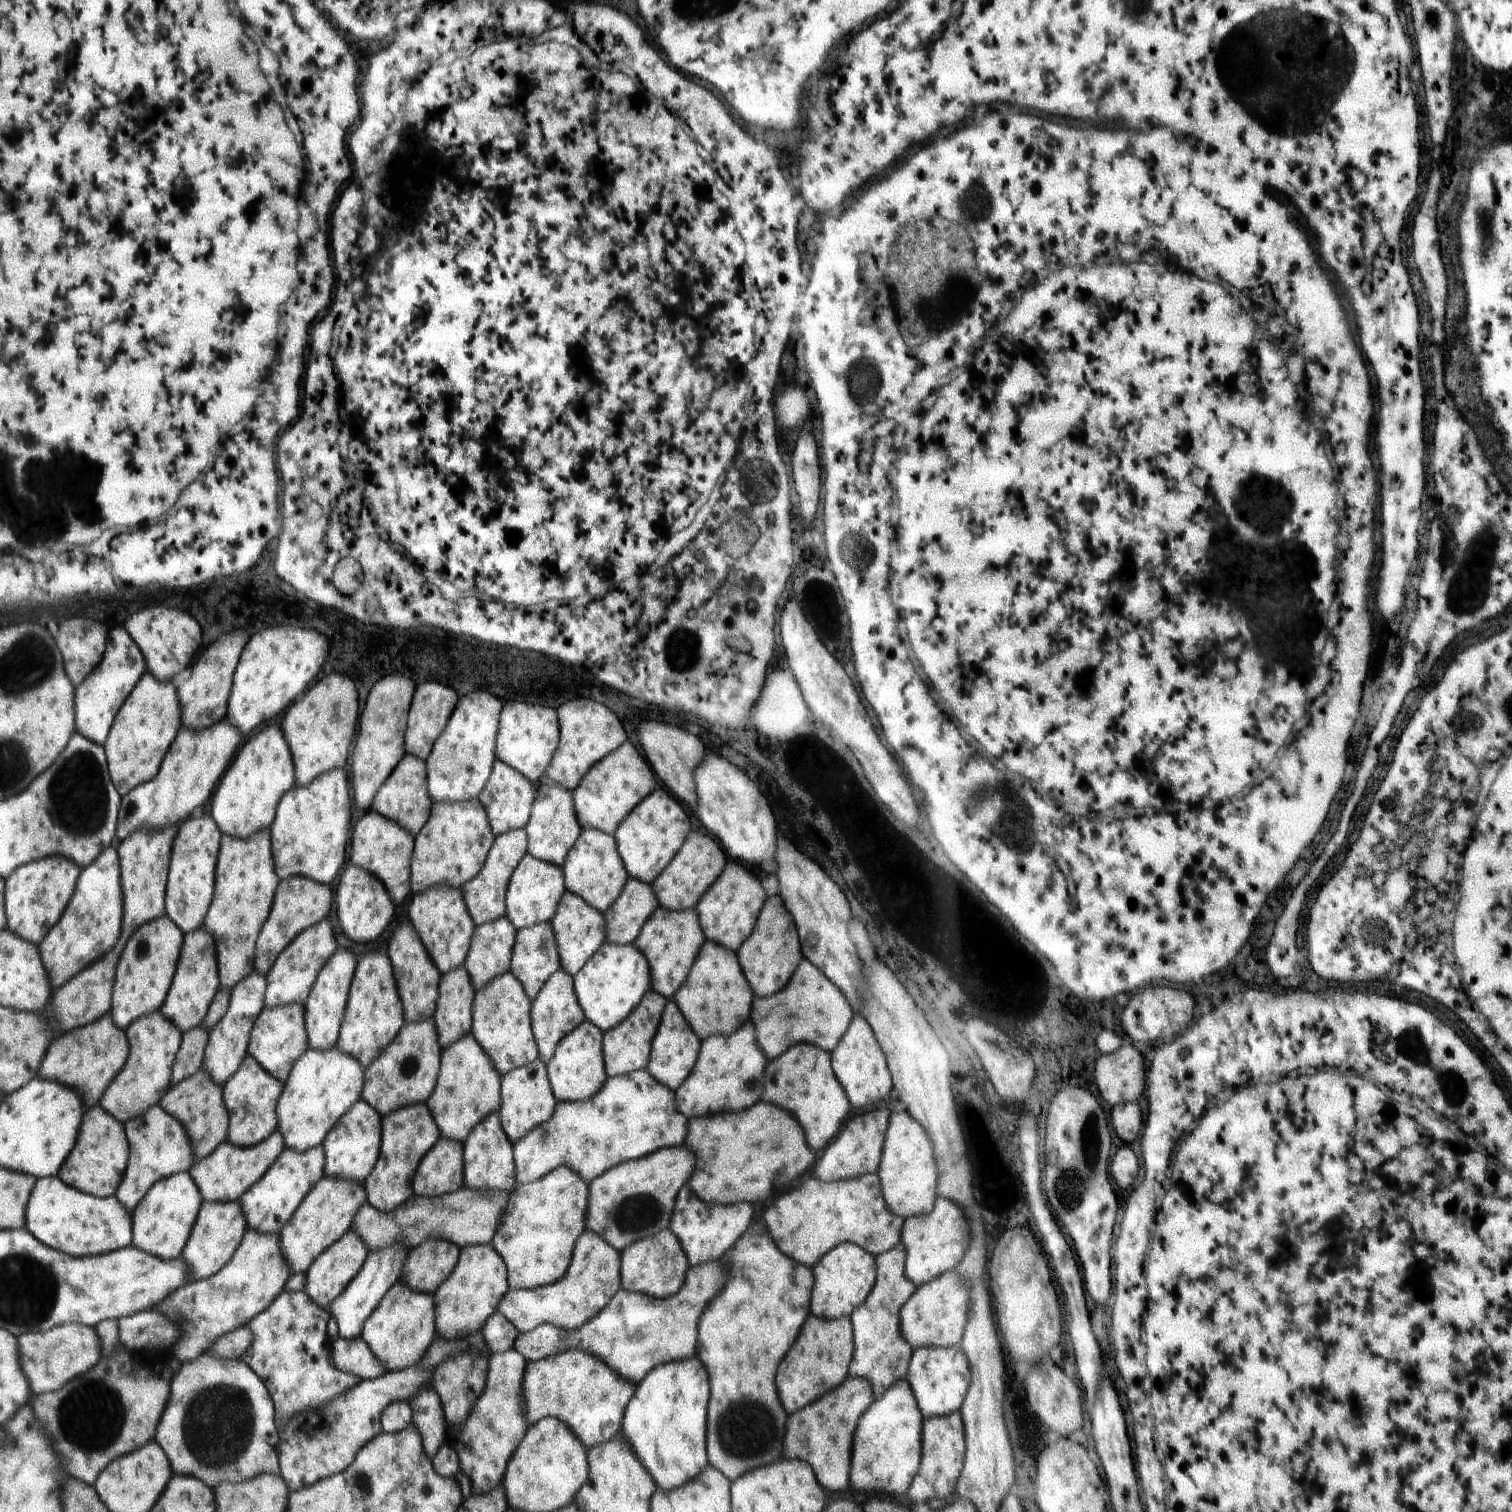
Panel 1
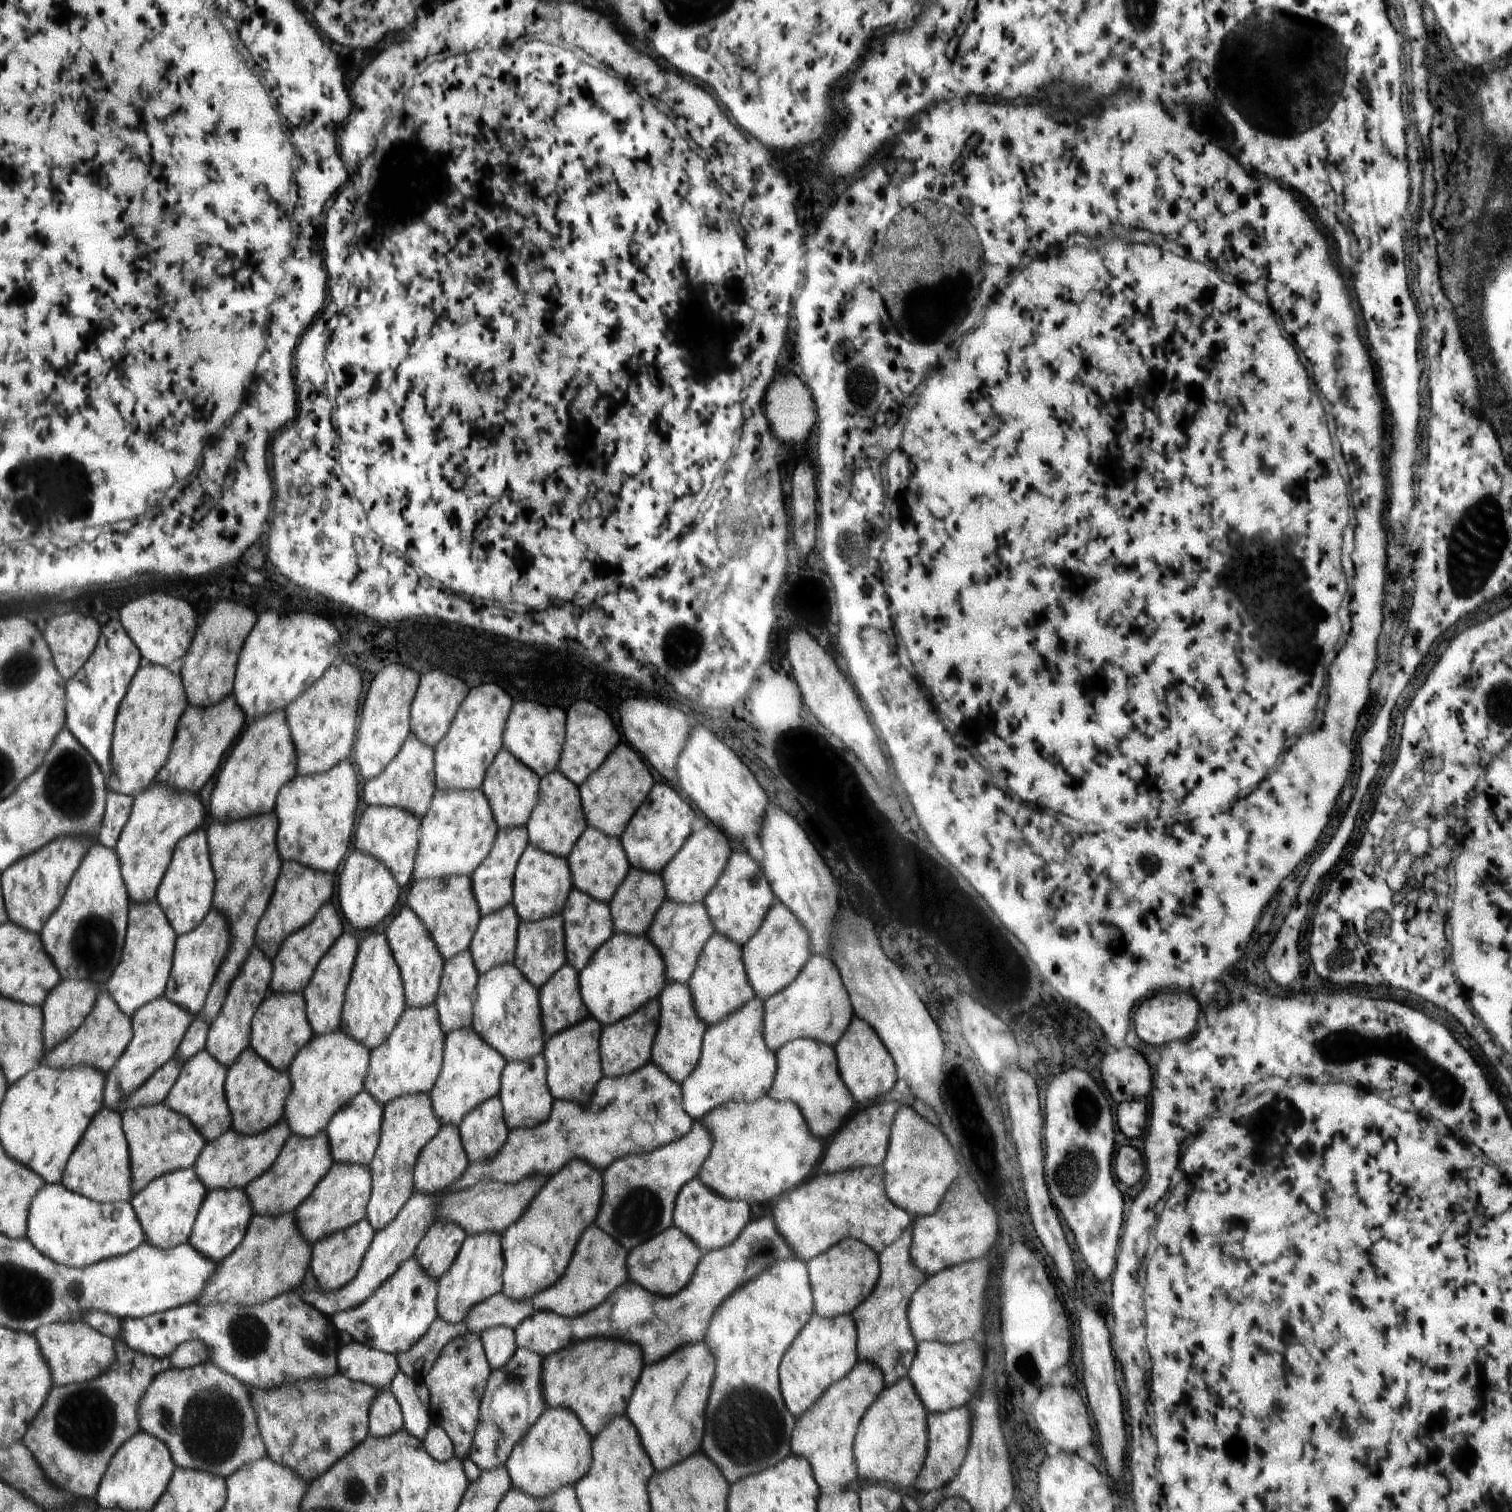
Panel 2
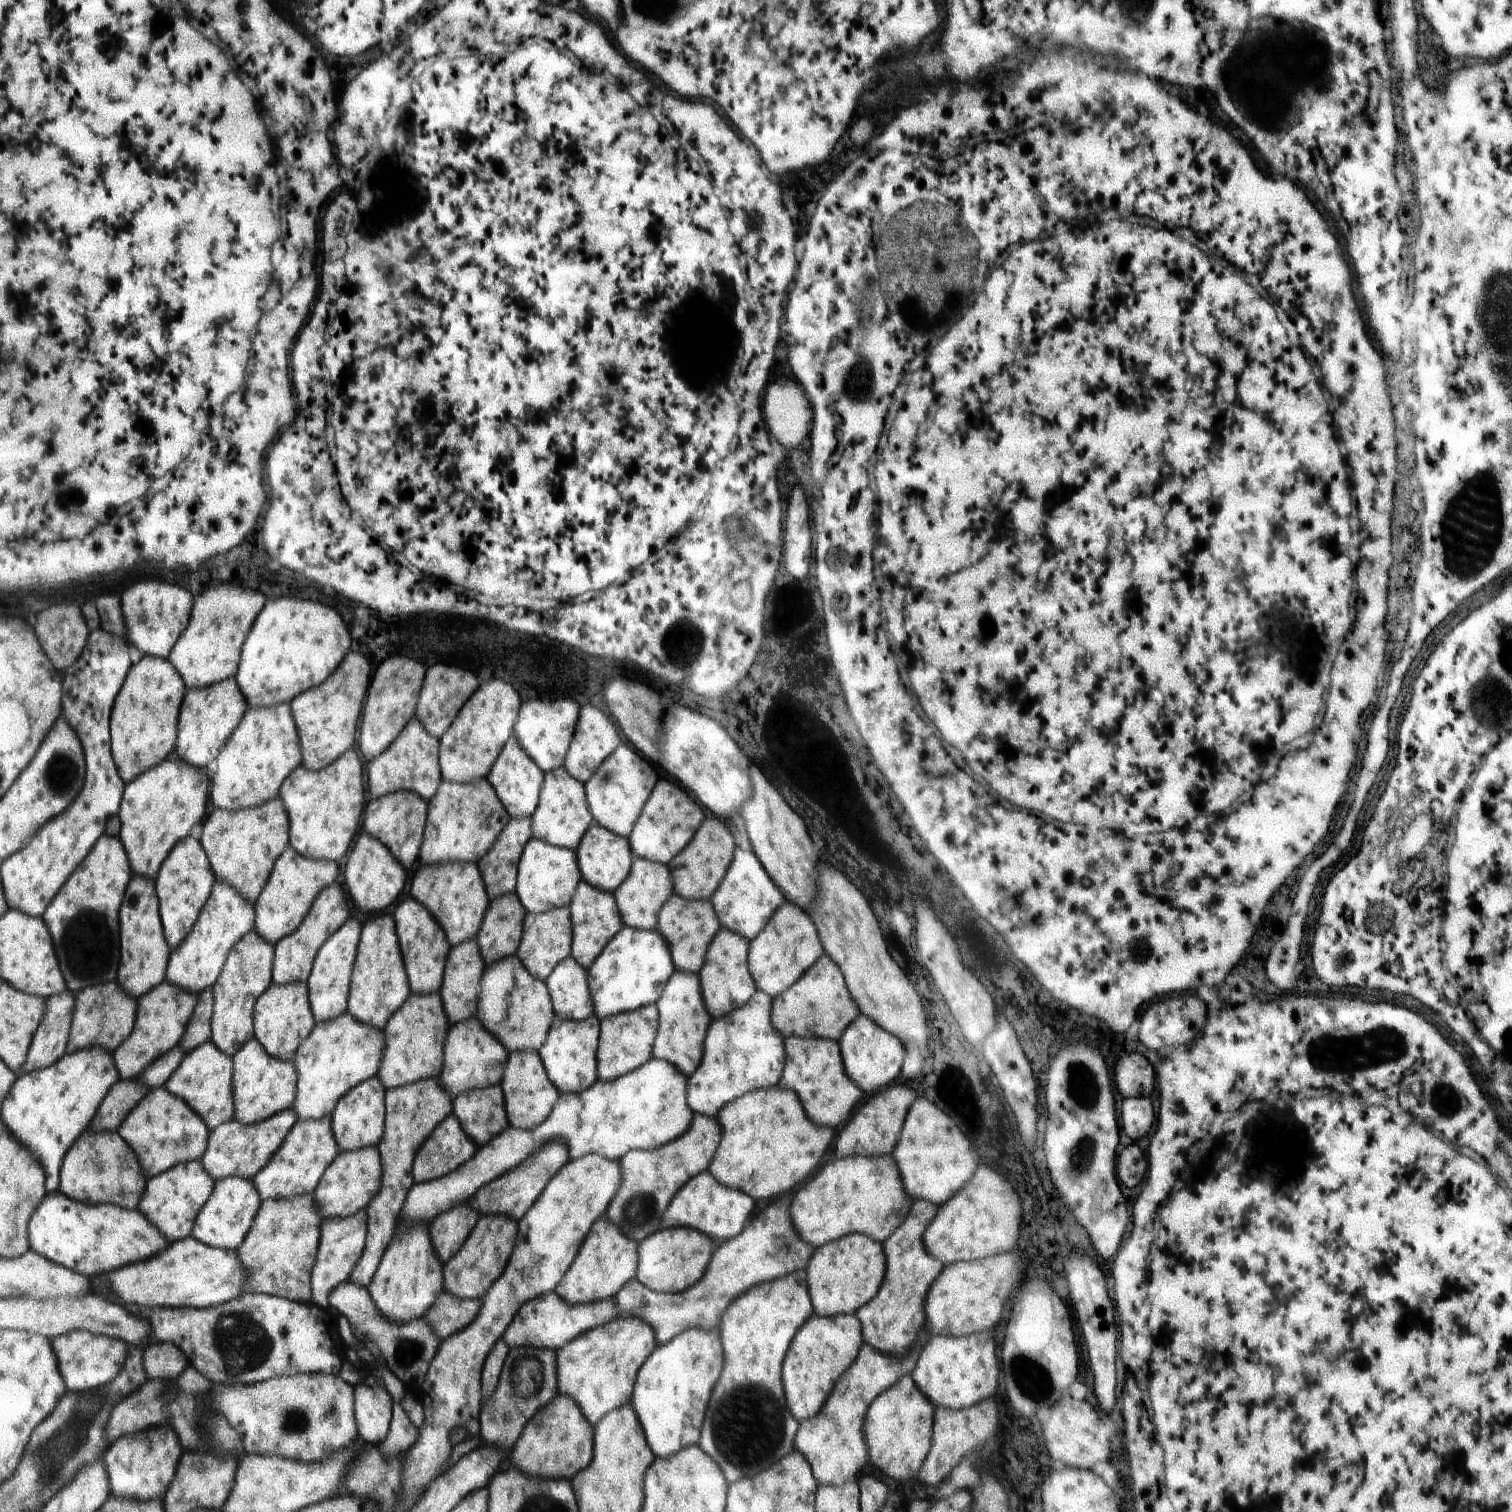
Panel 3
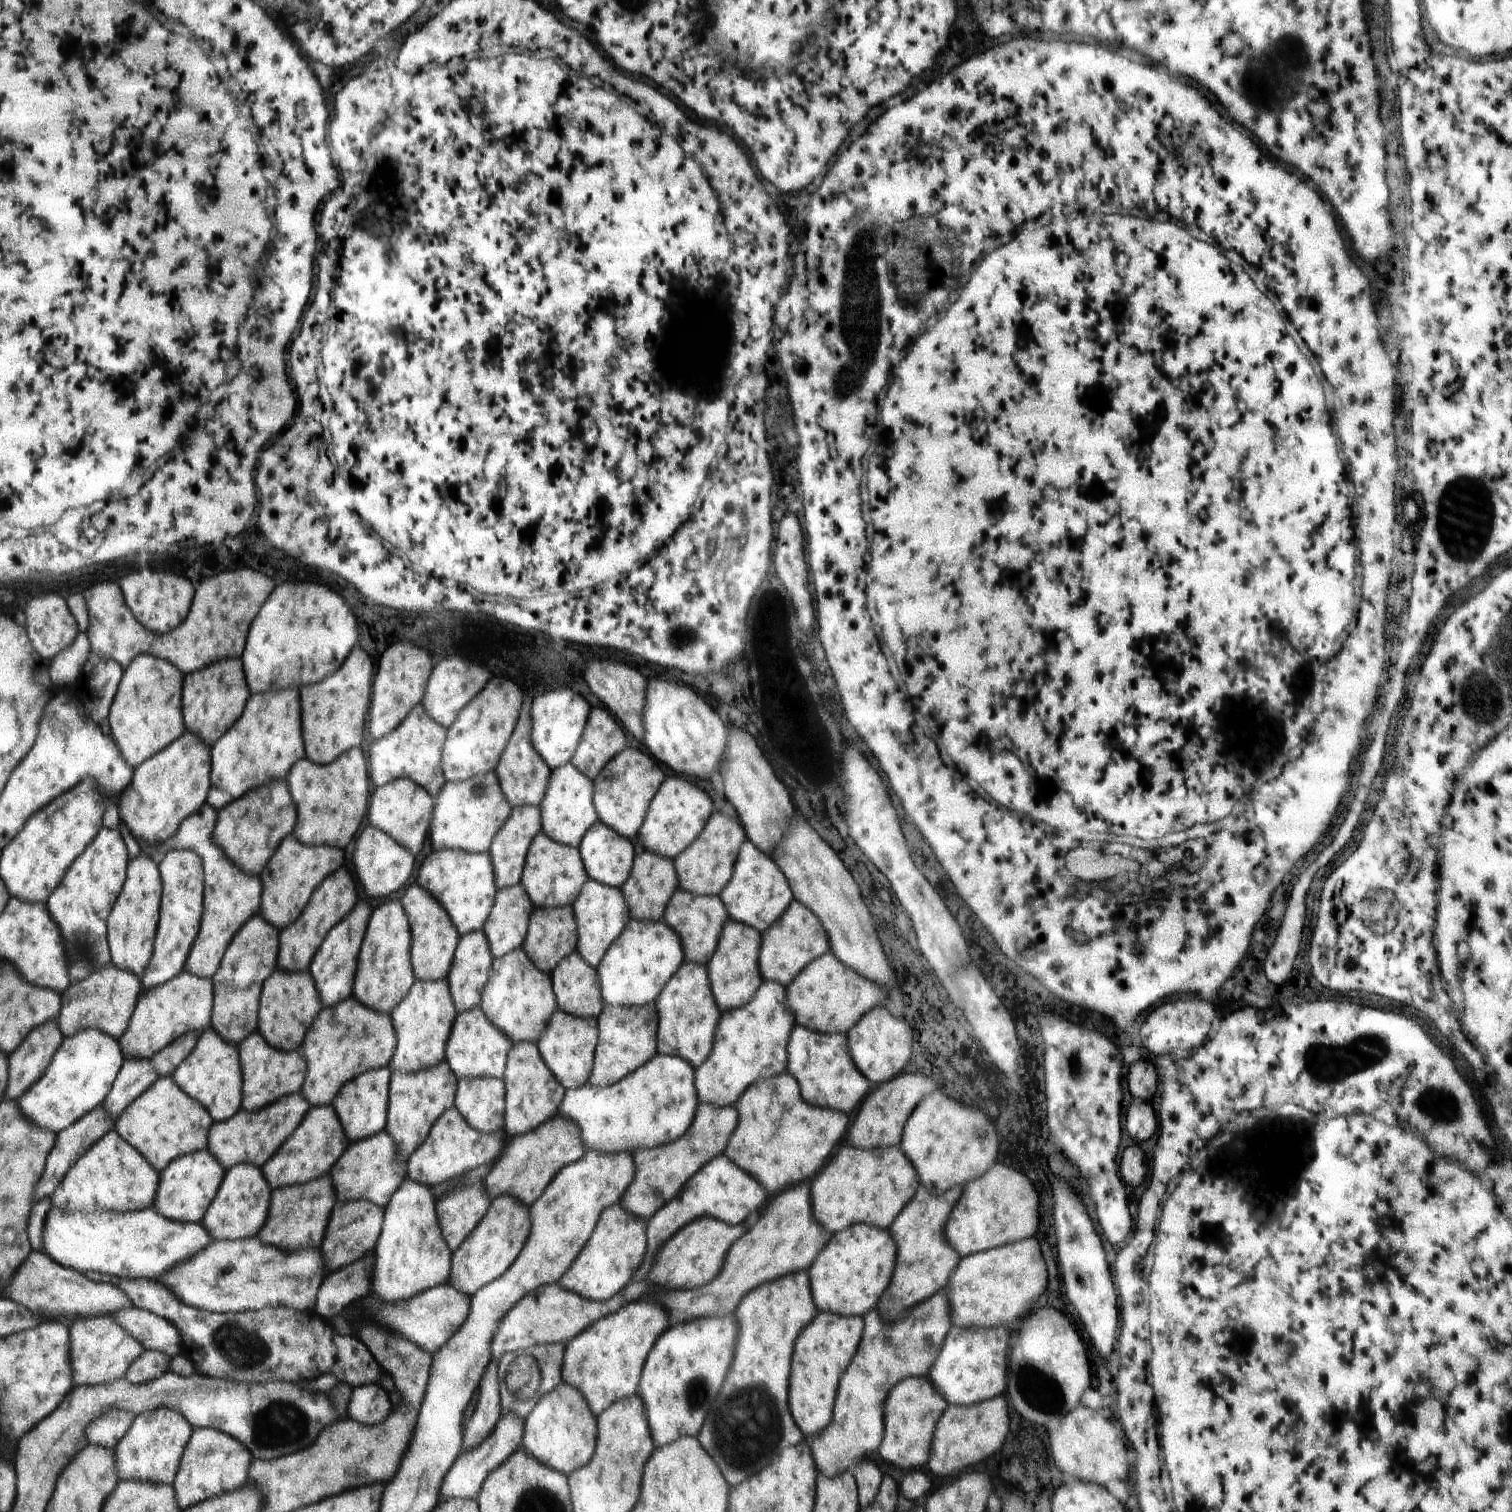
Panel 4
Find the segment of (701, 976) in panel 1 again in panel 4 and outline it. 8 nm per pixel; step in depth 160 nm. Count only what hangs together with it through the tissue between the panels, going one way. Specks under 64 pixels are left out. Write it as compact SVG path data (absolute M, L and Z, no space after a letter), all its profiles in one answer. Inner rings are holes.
M730 919L730 924L726 924L726 932L721 932L717 950L707 968L714 1000L722 1014L745 1007L764 982L759 966L760 948L761 934L750 925Z

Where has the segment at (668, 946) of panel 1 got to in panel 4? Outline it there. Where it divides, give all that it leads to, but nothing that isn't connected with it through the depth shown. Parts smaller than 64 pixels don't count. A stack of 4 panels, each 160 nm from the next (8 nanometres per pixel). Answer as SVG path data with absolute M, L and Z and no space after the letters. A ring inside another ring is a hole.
M682 888L676 890L676 893L669 900L664 913L664 922L669 924L682 940L685 960L703 965L707 965L713 958L721 938L722 927L728 919L729 913L720 896L696 896L694 893Z

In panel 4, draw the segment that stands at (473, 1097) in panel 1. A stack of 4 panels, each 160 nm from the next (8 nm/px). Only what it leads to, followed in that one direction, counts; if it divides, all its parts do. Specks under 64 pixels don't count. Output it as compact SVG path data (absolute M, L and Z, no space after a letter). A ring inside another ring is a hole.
M478 1005L469 1011L457 1013L448 1046L445 1048L445 1061L459 1080L464 1077L500 1079L505 1074L505 1067L508 1066L508 1054L512 1046L509 1037L486 1016L486 1012Z

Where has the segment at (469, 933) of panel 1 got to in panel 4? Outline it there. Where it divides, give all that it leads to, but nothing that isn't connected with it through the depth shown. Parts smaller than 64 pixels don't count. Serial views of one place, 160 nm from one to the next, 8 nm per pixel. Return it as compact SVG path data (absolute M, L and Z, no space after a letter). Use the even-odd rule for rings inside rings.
M444 849L428 852L415 882L432 894L446 909L460 936L483 928L496 900L496 876L488 853L466 852L462 849Z

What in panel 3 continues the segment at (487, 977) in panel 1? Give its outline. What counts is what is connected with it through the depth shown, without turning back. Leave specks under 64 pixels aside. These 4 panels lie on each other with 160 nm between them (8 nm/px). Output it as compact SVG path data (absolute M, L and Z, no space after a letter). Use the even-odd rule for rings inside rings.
M515 892L492 900L490 911L485 915L481 930L476 936L481 956L486 965L496 963L500 958L511 957L517 953L519 950L518 944L521 944L521 938L524 934L522 932L522 920L525 920L524 914L528 914L528 912L524 912L524 906Z

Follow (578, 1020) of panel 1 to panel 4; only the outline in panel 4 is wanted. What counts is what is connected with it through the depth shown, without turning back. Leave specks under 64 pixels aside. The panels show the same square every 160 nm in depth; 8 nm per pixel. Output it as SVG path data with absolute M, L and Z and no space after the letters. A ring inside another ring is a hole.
M577 950L564 956L550 975L558 1011L591 1019L601 1015L605 1004L600 976Z

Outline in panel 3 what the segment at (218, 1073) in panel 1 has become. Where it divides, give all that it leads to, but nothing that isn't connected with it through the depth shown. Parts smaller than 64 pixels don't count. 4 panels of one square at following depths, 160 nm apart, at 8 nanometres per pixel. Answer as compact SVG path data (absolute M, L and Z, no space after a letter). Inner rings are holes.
M256 931L249 932L238 948L230 951L224 970L211 990L213 994L212 1042L228 1056L233 1057L254 1038L253 1008L257 998L273 983L275 946L265 941Z

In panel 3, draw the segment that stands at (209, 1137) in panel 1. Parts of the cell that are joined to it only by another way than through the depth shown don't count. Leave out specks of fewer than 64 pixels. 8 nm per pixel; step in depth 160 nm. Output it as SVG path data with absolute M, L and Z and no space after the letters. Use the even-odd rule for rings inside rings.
M212 1040L186 1052L163 1086L194 1108L210 1131L235 1118L233 1057L222 1052Z

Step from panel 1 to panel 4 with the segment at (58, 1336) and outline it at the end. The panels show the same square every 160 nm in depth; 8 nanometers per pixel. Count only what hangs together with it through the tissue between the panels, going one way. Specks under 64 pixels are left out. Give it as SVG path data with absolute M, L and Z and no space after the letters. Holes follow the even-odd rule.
M110 1316L76 1318L70 1324L72 1335L72 1368L74 1384L103 1385L125 1378L126 1371L145 1352L144 1346L130 1336L120 1322Z

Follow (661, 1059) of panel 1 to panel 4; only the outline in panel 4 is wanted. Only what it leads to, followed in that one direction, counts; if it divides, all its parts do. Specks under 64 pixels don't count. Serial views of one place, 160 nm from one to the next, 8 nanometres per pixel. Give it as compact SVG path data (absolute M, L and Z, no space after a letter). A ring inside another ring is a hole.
M682 963L656 1000L660 1053L676 1055L689 1062L696 1070L712 1054L722 1012L714 1000L707 965Z

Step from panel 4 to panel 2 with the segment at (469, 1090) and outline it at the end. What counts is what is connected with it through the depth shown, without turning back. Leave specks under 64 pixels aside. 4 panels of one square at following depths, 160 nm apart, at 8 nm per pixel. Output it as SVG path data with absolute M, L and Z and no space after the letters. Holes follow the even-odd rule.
M499 1097L485 1100L480 1107L470 1111L458 1128L470 1163L492 1160L508 1143L510 1128Z

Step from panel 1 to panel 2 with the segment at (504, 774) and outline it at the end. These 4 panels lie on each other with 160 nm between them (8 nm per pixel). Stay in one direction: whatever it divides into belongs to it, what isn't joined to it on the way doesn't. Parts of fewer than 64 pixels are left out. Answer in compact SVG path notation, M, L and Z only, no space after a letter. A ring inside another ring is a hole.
M502 748L487 768L480 790L488 798L493 815L501 830L513 829L514 826L526 826L540 798L538 792L538 775L522 764L510 751Z

